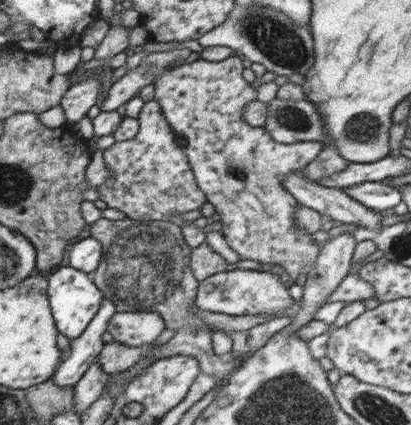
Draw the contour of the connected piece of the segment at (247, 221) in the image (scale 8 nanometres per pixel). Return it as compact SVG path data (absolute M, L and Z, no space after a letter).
M230 55L228 58L225 58L225 60L221 60L221 62L207 62L205 60L197 59L191 63L166 69L161 74L158 74L157 78L155 78L155 83L153 83L155 88L153 100L159 104L160 111L162 112L164 119L167 121L167 124L172 128L175 134L178 137L185 139L186 146L184 148L184 153L187 164L190 167L192 175L194 176L196 185L203 191L206 202L212 204L214 211L219 214L219 222L221 222L220 233L227 243L227 246L229 246L233 252L236 252L243 260L255 260L259 261L261 264L272 262L273 264L280 265L285 270L283 278L289 278L294 282L299 274L306 274L306 272L311 268L311 265L317 261L318 254L321 252L321 249L317 247L316 243L309 239L310 234L302 232L302 230L298 230L298 228L296 228L292 214L294 208L296 207L297 200L293 200L293 198L291 198L292 194L286 189L285 186L283 186L282 180L284 180L286 176L294 173L294 171L297 172L298 170L305 169L305 166L311 164L311 162L318 157L318 154L322 152L323 143L278 143L274 141L271 134L269 134L264 128L251 128L251 125L248 125L247 122L243 120L243 106L247 106L255 100L255 88L253 88L253 86L249 86L249 84L241 78L241 70L243 70L243 66L241 66L239 55Z

